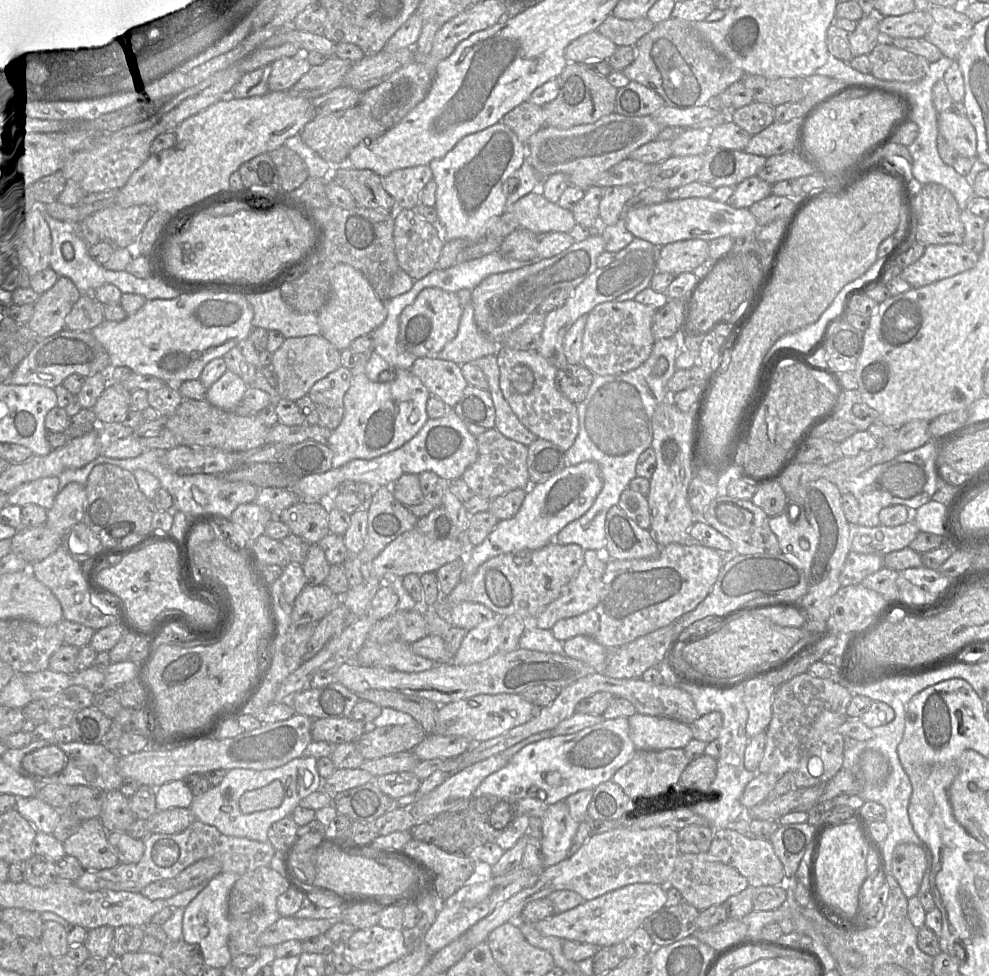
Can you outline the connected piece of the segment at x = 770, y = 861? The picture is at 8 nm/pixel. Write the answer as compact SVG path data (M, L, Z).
M732 829L715 830L707 854L713 859L735 868L753 888L780 885L785 881L783 865L769 840L747 837Z

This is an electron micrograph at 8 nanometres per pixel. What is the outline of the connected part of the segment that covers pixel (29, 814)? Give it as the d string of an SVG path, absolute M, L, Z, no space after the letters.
M38 796L17 797L16 810L39 832L53 834L60 819L60 811Z

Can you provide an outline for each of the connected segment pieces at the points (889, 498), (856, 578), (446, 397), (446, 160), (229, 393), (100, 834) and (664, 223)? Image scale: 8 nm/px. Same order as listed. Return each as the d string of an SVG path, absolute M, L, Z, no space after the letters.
M945 435L937 440L930 439L919 448L901 452L892 460L871 467L848 482L846 491L853 494L859 503L858 525L865 527L879 526L879 512L889 506L905 505L912 509L918 509L931 501L937 490L937 480L942 481L938 472L938 460L942 447L950 435Z
M850 551L840 574L841 587L860 584L868 575L884 567L885 555Z
M420 357L414 361L410 370L432 396L442 400L450 408L458 403L468 386L461 365L445 359Z
M500 121L465 136L443 158L430 162L437 183L438 226L445 240L462 238L473 244L489 235L490 226L508 209L507 181L525 158L526 146Z
M227 370L208 388L207 401L219 409L234 412L247 388L248 385L238 375Z
M99 818L82 822L63 845L66 854L74 856L84 870L108 869L120 862L109 843L108 832Z
M709 198L666 200L653 205L629 205L623 214L623 225L634 237L651 242L660 248L666 244L689 239L713 239L729 236L738 239L757 233L759 225L747 208L734 208Z

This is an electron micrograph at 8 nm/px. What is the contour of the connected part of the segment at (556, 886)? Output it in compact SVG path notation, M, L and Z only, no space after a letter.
M655 827L631 830L617 828L601 834L591 835L581 848L560 863L546 867L536 884L524 888L501 903L496 909L478 921L465 932L468 951L487 940L488 935L500 925L518 921L522 910L532 901L548 897L557 890L572 890L584 900L592 900L610 891L634 883L668 885L674 870L678 849L678 831L670 828Z

